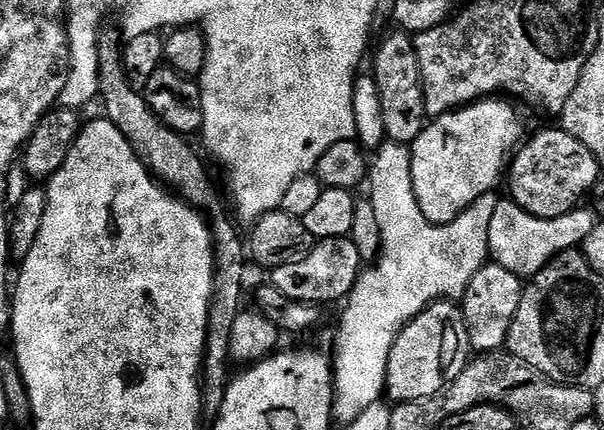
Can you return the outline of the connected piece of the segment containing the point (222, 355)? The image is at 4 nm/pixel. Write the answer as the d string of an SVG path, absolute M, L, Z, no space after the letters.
M101 28L98 39L98 59L100 60L100 92L99 100L104 100L103 116L130 143L130 147L138 155L138 159L148 168L149 173L157 181L163 183L171 192L181 196L193 209L200 210L210 222L212 230L212 250L216 256L216 277L212 281L212 302L208 312L208 344L202 366L202 385L205 390L219 394L225 388L230 373L224 368L228 365L228 344L237 332L234 319L242 312L240 300L244 297L244 257L246 261L246 241L236 230L237 222L224 214L224 205L220 202L220 193L204 166L204 161L192 150L187 136L176 133L146 103L143 92L135 89L126 79L124 65L120 61L122 37L115 28Z

